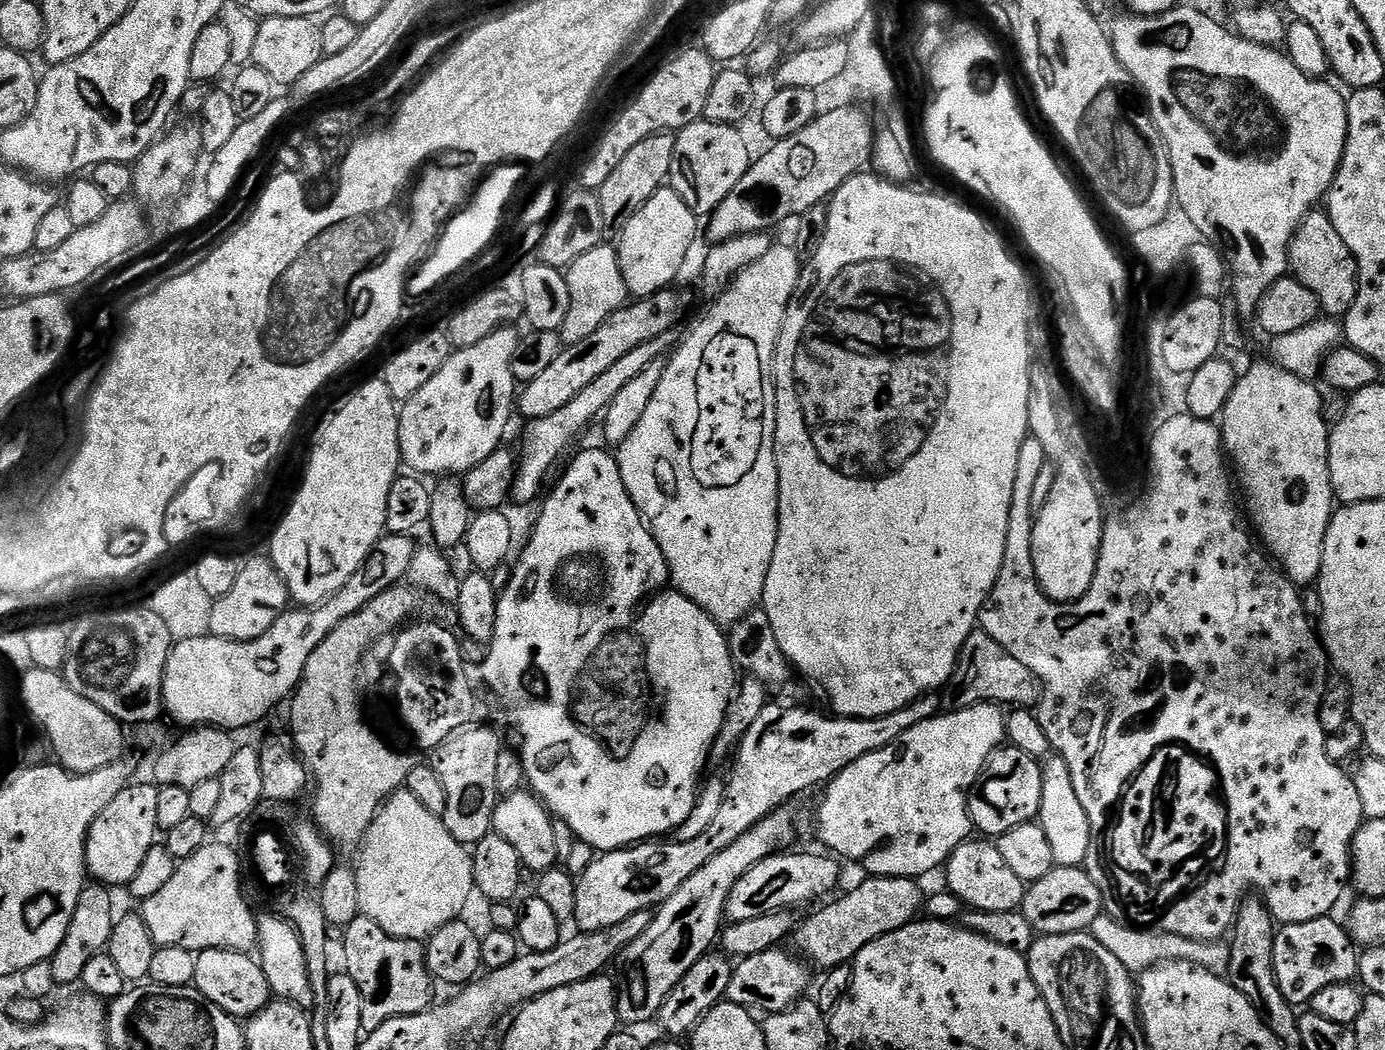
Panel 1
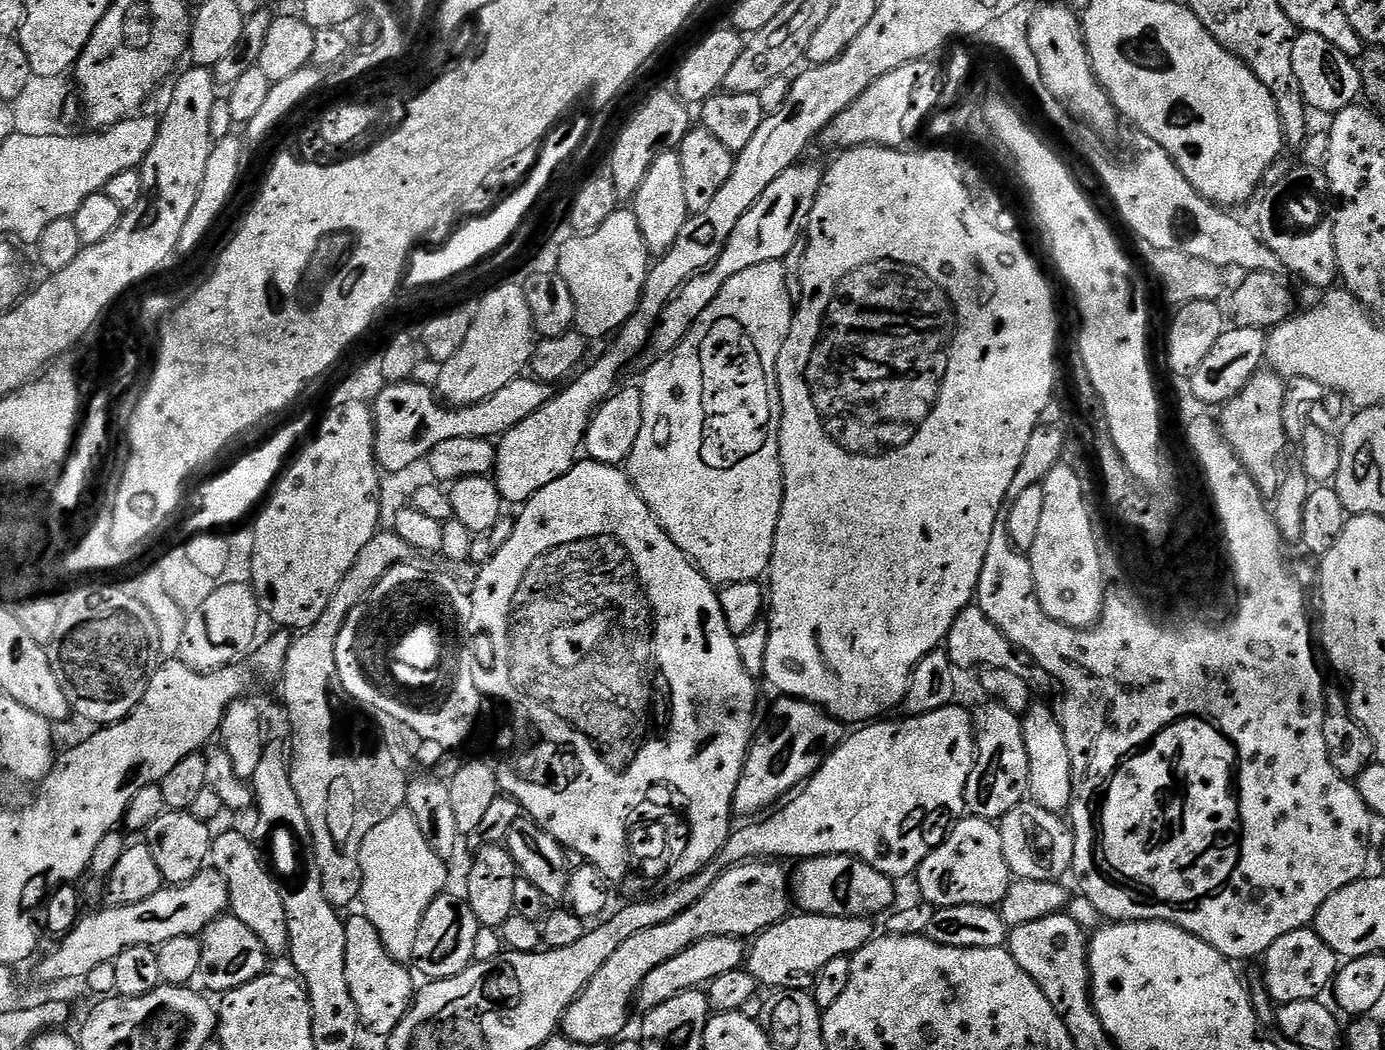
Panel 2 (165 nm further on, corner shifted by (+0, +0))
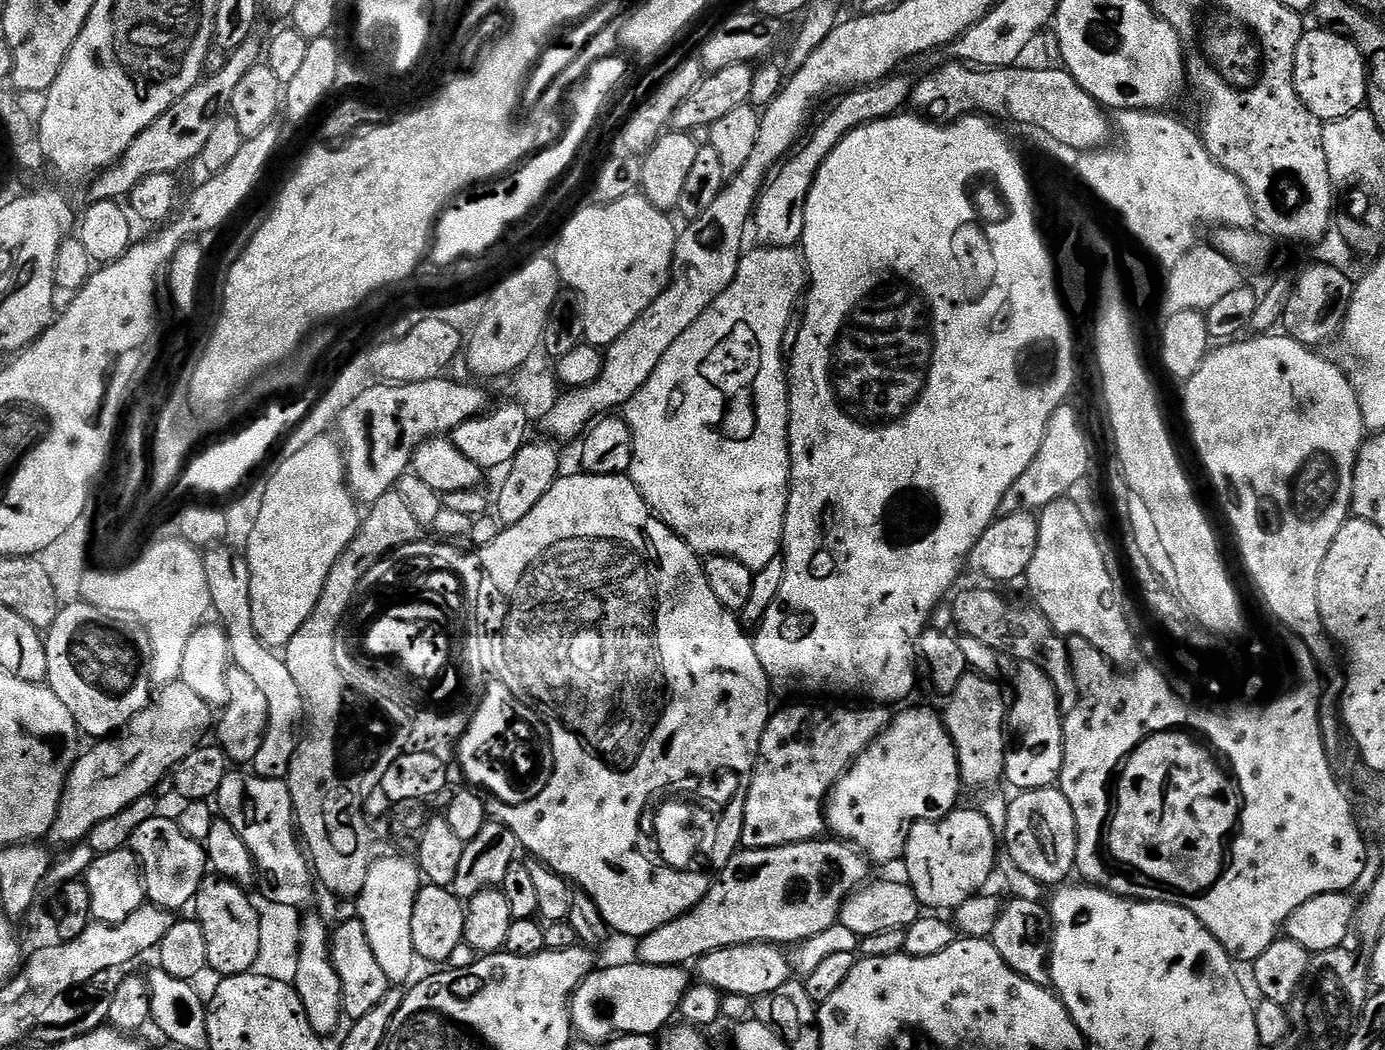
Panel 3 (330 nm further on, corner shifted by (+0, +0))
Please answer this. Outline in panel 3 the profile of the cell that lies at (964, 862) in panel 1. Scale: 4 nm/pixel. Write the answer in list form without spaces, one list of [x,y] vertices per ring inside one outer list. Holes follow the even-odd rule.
[[[957,807],[949,816],[943,816],[942,819],[935,822],[921,823],[910,830],[908,845],[904,847],[902,865],[904,864],[905,870],[908,871],[907,883],[912,885],[914,894],[925,909],[955,910],[959,904],[966,902],[971,896],[977,895],[983,889],[980,887],[997,871],[998,834],[992,829],[983,812],[975,807],[972,808]]]

